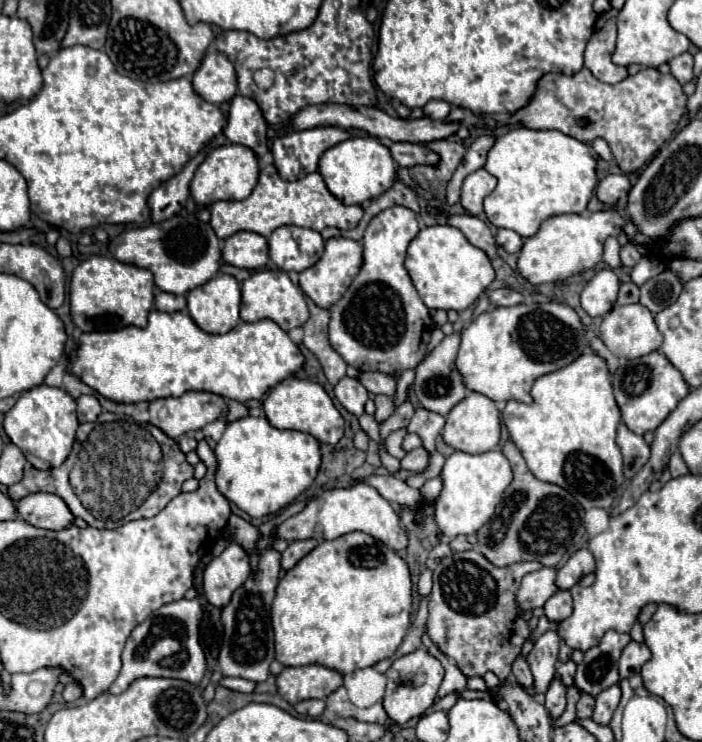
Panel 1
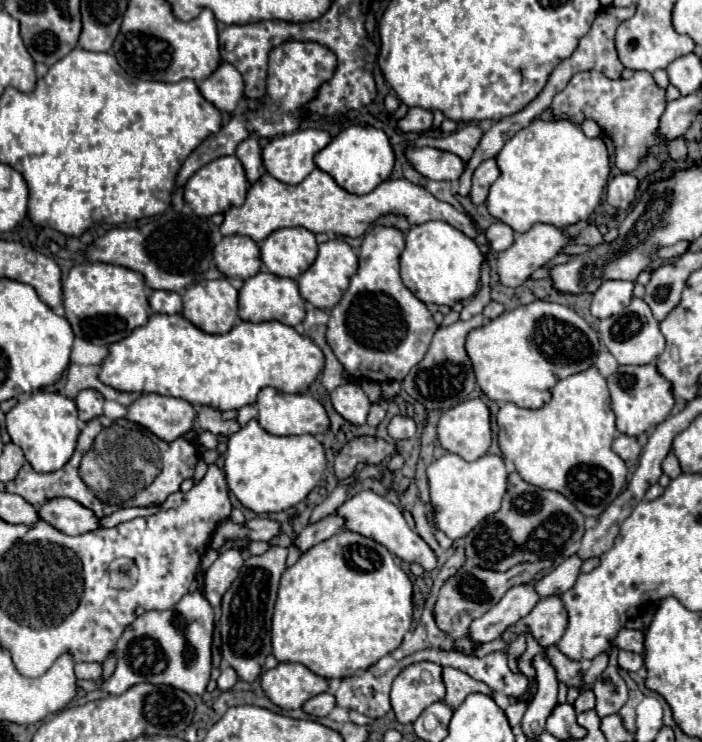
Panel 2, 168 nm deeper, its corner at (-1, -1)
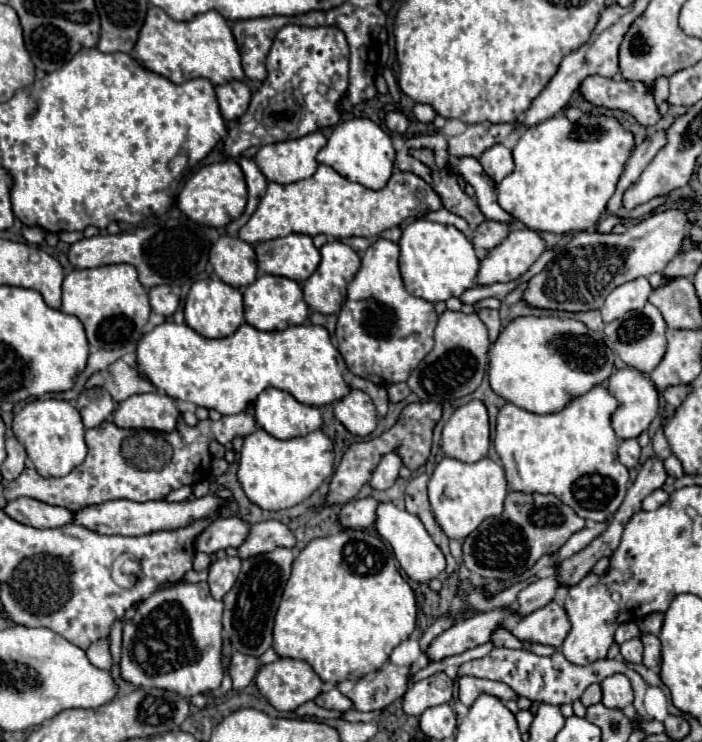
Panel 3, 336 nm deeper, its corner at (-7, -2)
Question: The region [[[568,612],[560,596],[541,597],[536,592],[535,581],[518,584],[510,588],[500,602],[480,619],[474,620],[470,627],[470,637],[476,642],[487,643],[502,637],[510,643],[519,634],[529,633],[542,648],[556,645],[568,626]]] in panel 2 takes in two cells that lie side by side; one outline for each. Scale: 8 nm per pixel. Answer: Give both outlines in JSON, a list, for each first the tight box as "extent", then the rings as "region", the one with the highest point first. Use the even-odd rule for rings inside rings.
[{"extent":[470,581,541,643],"region":[[[535,581],[510,588],[500,602],[470,627],[470,637],[476,642],[487,643],[500,638],[502,633],[528,616],[541,600],[536,592]]]},{"extent":[502,596,568,648],"region":[[[560,596],[541,597],[532,612],[523,620],[509,626],[502,633],[502,639],[510,643],[519,634],[529,633],[542,648],[556,645],[568,626],[568,612]]]}]

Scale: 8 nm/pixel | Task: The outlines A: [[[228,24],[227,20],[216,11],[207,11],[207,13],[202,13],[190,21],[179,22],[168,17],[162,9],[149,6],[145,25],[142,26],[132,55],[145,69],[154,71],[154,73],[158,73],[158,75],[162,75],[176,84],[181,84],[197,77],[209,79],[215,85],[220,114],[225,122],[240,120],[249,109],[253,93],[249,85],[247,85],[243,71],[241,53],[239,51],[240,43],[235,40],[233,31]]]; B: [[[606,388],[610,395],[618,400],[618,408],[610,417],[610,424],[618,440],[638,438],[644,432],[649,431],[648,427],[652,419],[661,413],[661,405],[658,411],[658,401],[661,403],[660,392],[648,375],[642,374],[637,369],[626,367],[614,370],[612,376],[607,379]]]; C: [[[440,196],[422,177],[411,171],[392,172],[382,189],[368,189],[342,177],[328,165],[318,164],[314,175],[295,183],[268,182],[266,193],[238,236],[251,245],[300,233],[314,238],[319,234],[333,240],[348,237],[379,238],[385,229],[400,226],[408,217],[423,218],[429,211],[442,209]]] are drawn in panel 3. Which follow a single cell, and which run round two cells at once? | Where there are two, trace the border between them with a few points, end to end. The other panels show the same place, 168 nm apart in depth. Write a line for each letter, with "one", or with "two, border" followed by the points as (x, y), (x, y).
A: two, border (245, 81), (230, 80), (215, 86)
B: one
C: one

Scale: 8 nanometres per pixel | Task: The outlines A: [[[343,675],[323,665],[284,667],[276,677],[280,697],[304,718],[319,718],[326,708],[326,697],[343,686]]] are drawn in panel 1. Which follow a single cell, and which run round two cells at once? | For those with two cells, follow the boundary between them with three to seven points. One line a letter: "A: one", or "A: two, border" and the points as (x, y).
A: two, border (324, 699), (306, 698), (299, 700), (293, 705)

